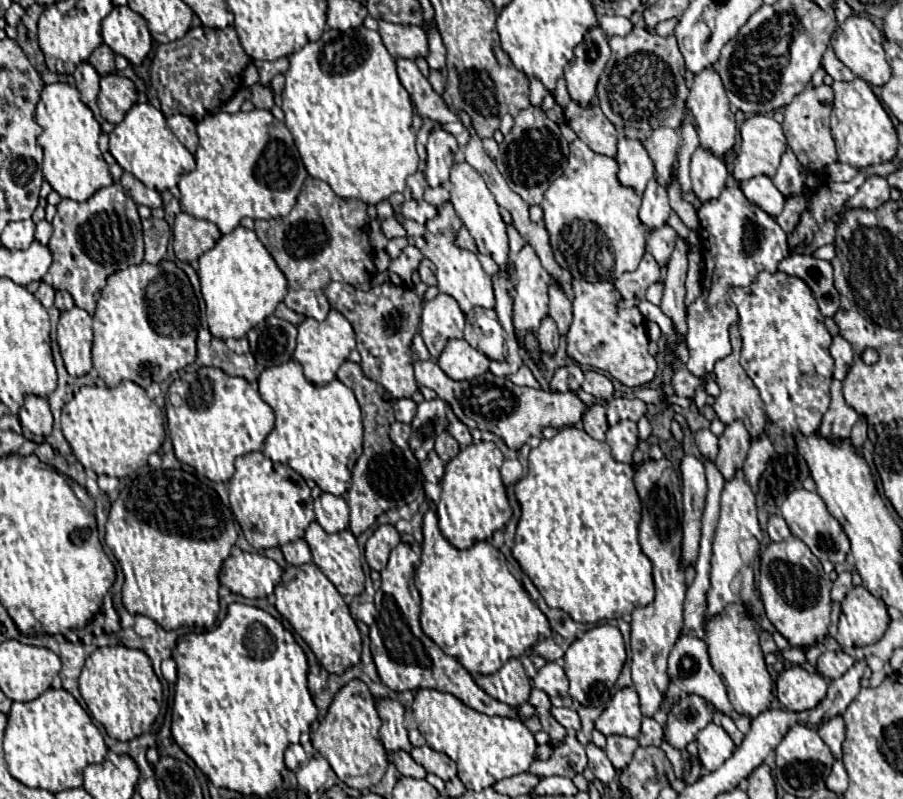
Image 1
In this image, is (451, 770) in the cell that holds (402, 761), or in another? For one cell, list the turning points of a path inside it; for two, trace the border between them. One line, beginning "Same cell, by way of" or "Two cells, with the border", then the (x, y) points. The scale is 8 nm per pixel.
Two cells, with the border (411, 754), (411, 757), (417, 763), (419, 763), (419, 765), (422, 765), (425, 768), (425, 771), (427, 771), (428, 773)

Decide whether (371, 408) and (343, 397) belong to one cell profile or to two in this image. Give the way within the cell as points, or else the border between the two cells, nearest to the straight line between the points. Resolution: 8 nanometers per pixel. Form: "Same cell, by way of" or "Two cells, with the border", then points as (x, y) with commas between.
Two cells, with the border (337, 378), (353, 391), (363, 416), (363, 452), (359, 459), (357, 459), (355, 467), (353, 467), (351, 485)

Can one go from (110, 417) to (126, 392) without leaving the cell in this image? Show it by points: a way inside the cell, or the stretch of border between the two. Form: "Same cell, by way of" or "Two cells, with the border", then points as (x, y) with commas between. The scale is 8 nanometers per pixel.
Same cell, by way of (119, 403)

